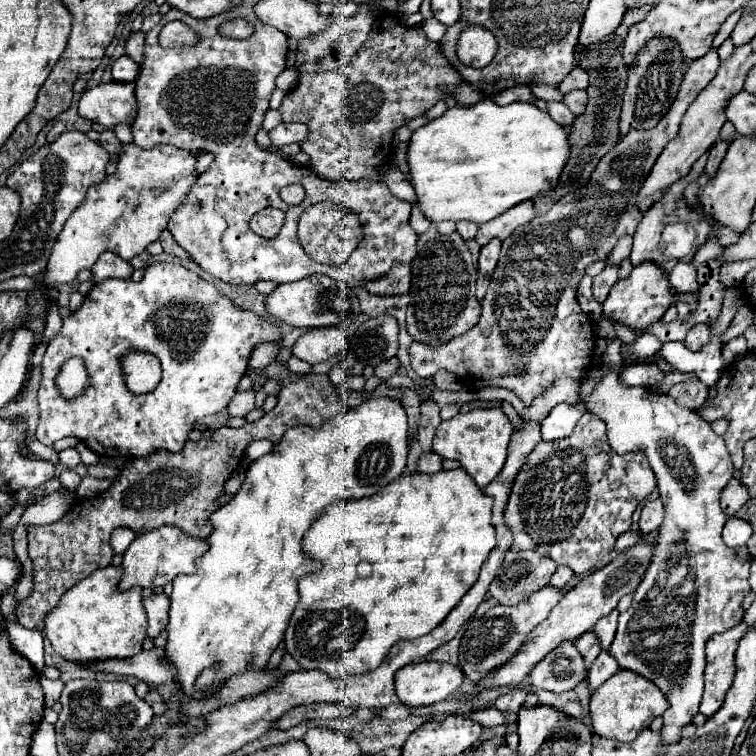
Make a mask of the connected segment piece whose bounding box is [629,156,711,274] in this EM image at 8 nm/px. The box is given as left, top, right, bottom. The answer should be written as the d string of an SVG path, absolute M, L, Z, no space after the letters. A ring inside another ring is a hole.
M707 156L699 158L699 160L693 164L691 172L689 172L687 176L683 176L681 180L677 180L677 182L669 188L669 192L665 194L663 202L655 204L653 208L649 208L649 210L645 212L645 216L643 216L641 224L637 226L637 232L635 232L635 236L633 236L635 242L633 242L633 250L631 250L631 256L629 256L629 260L631 260L633 266L637 266L637 264L641 264L641 262L653 262L653 264L661 266L661 270L663 270L665 274L669 274L669 270L671 270L671 260L665 258L665 254L663 254L661 250L657 250L657 248L659 248L659 240L661 240L663 228L665 228L667 224L671 224L671 222L687 222L687 224L693 224L693 226L695 226L695 232L697 232L697 248L701 248L701 246L707 242L707 238L711 236L707 220L703 220L699 214L695 214L695 212L693 212L685 202L681 202L681 198L679 198L679 196L683 194L683 188L685 188L689 182L695 182L695 180L699 178L699 174L701 174L703 168L705 168L705 162L707 162ZM675 198L679 198L679 202L675 202Z

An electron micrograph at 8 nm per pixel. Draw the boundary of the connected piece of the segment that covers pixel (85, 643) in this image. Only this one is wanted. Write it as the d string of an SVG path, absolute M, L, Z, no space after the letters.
M105 566L83 578L75 588L67 590L59 604L45 618L45 636L53 650L69 662L91 662L107 658L129 658L141 650L145 640L147 620L143 608L143 590L133 588L121 592L117 582L121 580L121 566Z

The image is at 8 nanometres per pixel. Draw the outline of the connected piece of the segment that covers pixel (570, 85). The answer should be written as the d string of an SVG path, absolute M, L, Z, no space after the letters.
M573 68L563 80L561 80L561 84L559 84L559 90L565 94L565 92L571 92L573 88L585 88L589 84L589 74L585 72L585 70L581 70L581 68Z

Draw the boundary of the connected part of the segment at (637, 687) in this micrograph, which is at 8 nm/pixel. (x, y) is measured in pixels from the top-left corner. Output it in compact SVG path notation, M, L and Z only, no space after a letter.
M619 670L591 696L591 726L601 738L613 738L619 742L633 742L637 734L651 726L651 722L669 708L665 694L647 678L637 672Z

